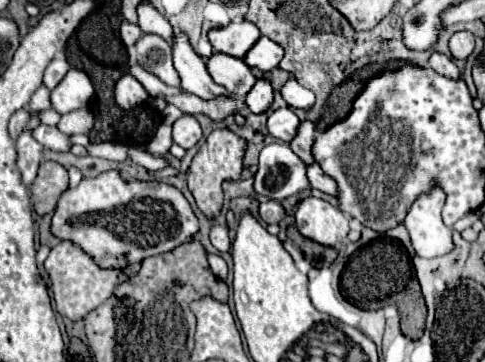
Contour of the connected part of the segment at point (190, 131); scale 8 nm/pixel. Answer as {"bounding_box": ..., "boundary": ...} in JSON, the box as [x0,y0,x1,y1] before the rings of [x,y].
{"bounding_box":[172,114,202,150],"boundary":[[[186,114],[174,122],[172,136],[174,136],[174,144],[190,150],[202,138],[202,128],[194,116]]]}

